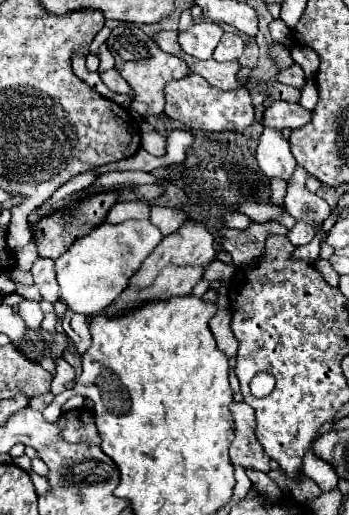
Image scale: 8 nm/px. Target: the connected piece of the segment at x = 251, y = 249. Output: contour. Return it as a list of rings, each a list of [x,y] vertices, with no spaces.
[[[254,222],[254,224],[250,224],[246,230],[222,228],[222,230],[216,230],[216,242],[218,242],[226,252],[230,252],[230,256],[234,258],[234,266],[240,268],[240,266],[244,266],[244,264],[254,262],[254,260],[260,256],[260,252],[264,250],[264,240],[266,240],[266,236],[268,236],[270,232],[274,232],[274,234],[288,234],[288,228],[282,226],[280,222],[266,222],[266,226]]]

